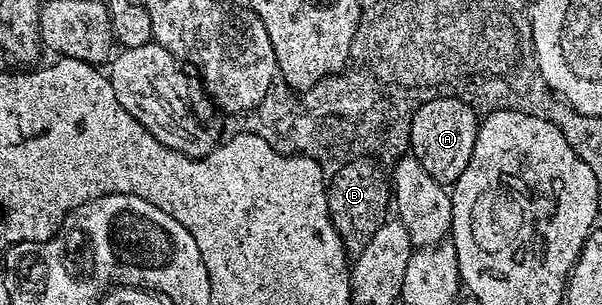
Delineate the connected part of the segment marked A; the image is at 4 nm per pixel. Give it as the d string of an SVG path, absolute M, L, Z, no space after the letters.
M433 99L412 110L409 121L409 145L411 155L435 179L446 187L452 187L463 175L467 163L471 163L471 151L475 151L475 139L479 124L478 114L472 107L457 99Z

